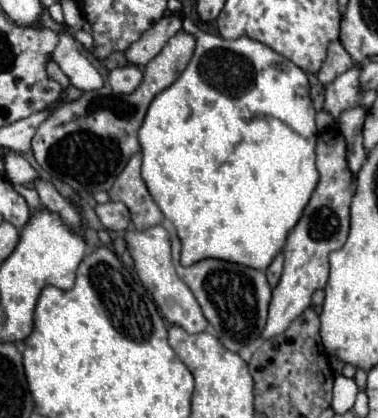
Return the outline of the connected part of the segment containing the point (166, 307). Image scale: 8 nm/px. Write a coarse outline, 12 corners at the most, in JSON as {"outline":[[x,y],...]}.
{"outline":[[162,226],[124,232],[134,268],[166,322],[208,322],[178,278]]}

